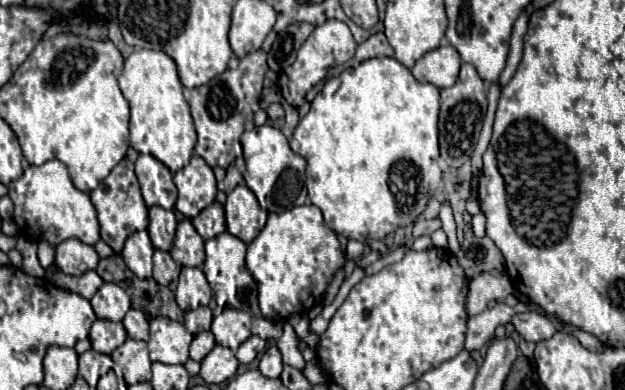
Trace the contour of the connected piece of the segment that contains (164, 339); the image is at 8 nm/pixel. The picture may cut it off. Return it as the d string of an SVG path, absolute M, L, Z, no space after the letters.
M153 318L149 322L148 352L152 362L184 364L188 360L188 346L192 334L170 318Z

